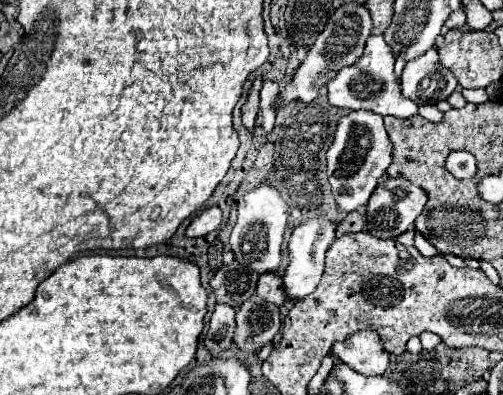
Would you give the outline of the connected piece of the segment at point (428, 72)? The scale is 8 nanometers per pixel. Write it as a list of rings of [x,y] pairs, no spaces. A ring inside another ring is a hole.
[[[435,48],[427,50],[425,56],[407,62],[403,68],[401,92],[405,98],[415,104],[437,104],[439,100],[447,100],[457,88],[457,80],[441,66],[439,54]],[[443,76],[443,78],[429,78]]]

